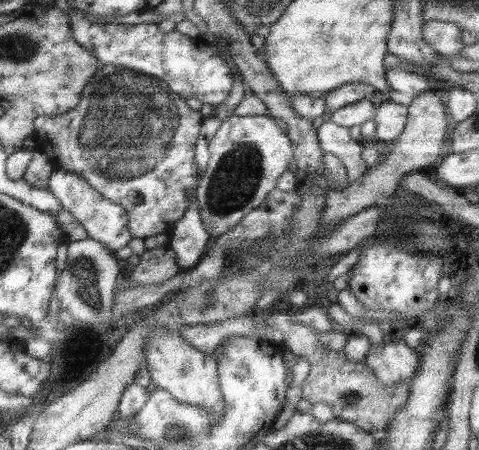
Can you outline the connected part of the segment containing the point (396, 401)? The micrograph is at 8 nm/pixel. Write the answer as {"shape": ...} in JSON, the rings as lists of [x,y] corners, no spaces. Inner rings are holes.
{"shape":[[[272,314],[263,317],[265,324],[279,330],[283,337],[283,343],[297,356],[305,358],[309,362],[310,373],[301,387],[302,396],[312,406],[317,403],[327,403],[333,410],[334,417],[339,417],[347,423],[353,423],[371,432],[389,428],[389,422],[397,410],[403,406],[403,402],[409,396],[408,386],[393,383],[386,387],[376,374],[363,362],[347,360],[343,351],[329,350],[321,344],[319,332],[313,327],[299,325],[292,321],[291,316],[284,314]]]}

